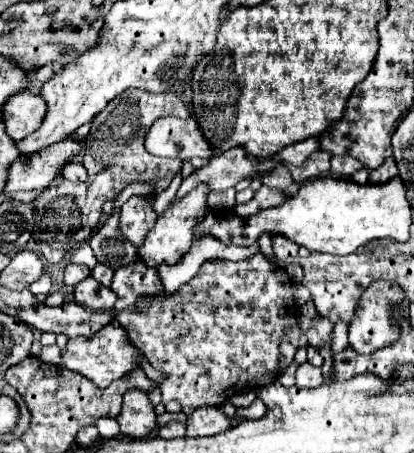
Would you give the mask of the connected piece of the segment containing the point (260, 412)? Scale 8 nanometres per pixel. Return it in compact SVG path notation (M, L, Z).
M259 398L251 404L251 406L247 406L247 408L237 408L237 414L241 416L241 418L247 419L258 419L263 418L267 411L267 407Z

